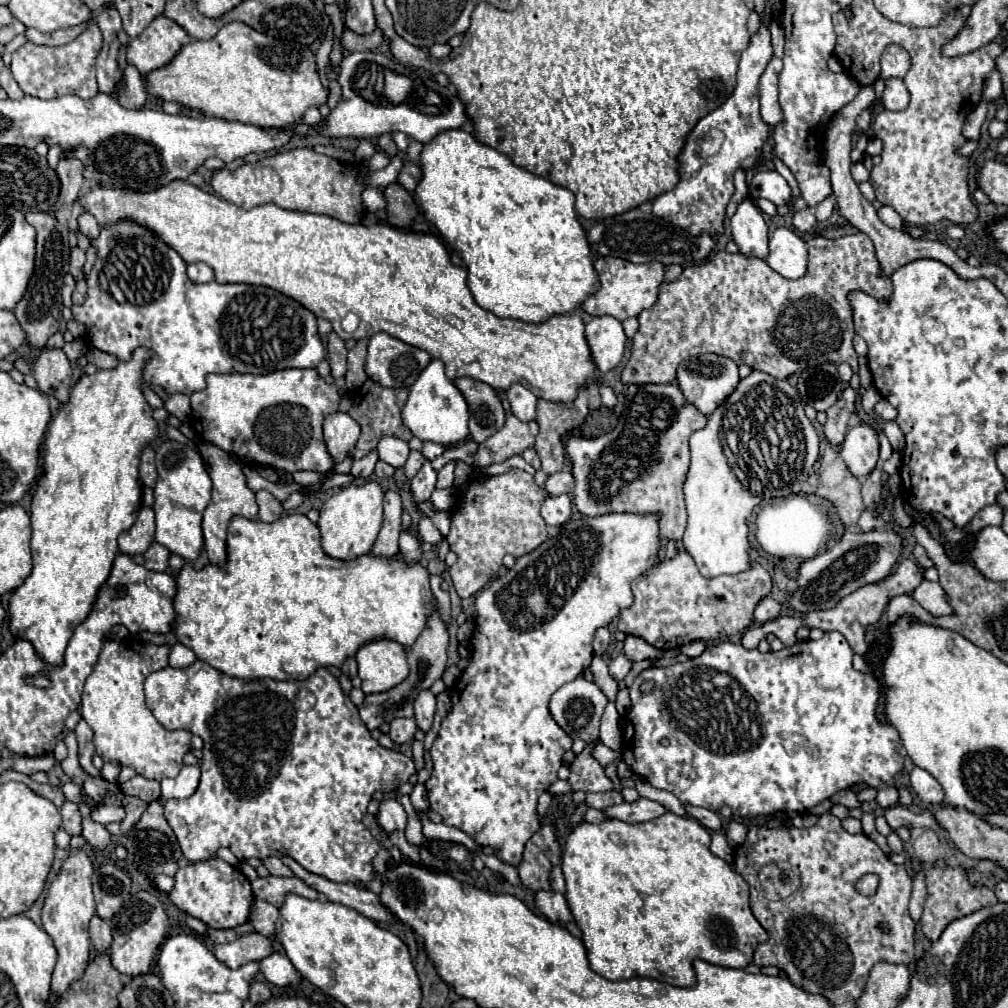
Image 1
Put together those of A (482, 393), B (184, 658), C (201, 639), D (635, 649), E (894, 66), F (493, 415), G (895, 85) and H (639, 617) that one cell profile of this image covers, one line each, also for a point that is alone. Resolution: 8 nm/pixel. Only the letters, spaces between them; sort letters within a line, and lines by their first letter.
A F
B
C
D
E
G
H

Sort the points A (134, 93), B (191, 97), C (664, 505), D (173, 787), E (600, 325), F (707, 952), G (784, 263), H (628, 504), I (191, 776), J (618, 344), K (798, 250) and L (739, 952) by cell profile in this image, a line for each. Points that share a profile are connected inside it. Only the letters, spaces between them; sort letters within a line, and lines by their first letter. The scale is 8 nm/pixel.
A
B
C H
D I
E J
F L
G K

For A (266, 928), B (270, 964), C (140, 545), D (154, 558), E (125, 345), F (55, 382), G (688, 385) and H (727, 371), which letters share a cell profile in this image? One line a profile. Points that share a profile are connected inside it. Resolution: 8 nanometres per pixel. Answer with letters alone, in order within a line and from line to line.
A
B
C
D
E
F
G H

